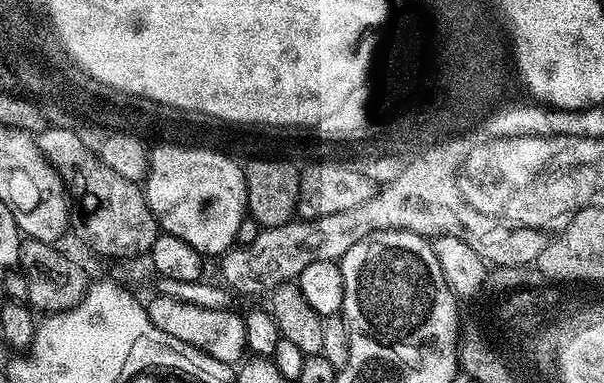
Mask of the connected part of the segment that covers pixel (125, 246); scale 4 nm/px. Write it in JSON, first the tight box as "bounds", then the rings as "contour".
{"bounds":[35,129,159,259],"contour":[[[47,129],[38,132],[35,137],[43,155],[59,170],[62,181],[67,183],[71,233],[101,257],[137,259],[140,253],[141,256],[148,254],[157,238],[159,226],[142,186],[111,171],[111,167],[107,167],[92,148],[85,146],[81,136],[75,130]]]}

